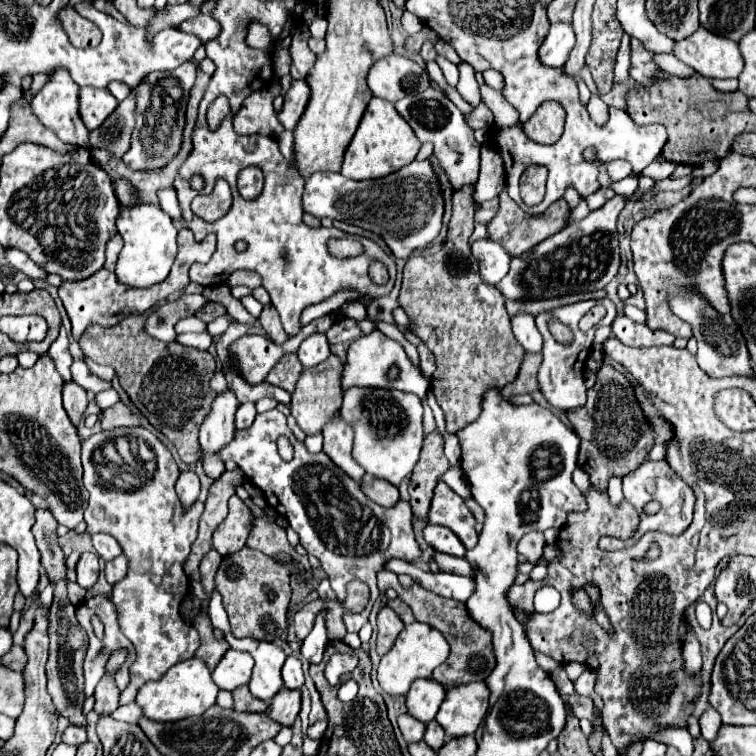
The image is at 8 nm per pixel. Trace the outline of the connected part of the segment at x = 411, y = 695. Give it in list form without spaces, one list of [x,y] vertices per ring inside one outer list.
[[[431,678],[415,680],[407,692],[407,712],[421,722],[431,722],[439,712],[443,698],[445,688],[439,682]]]

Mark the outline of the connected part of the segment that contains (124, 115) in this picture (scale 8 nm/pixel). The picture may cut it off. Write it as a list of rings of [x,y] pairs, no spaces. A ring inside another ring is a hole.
[[[129,92],[125,100],[119,102],[115,112],[89,134],[89,148],[101,148],[111,152],[111,156],[123,156],[129,148],[131,132],[135,128],[135,92]]]

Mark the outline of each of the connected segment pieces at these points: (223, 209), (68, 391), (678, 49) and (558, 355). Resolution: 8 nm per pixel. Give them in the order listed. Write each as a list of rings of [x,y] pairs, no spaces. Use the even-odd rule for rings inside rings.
[[[217,180],[215,188],[209,196],[195,196],[191,204],[195,216],[203,218],[205,222],[217,222],[223,218],[231,208],[231,188],[227,180]]]
[[[65,382],[63,386],[63,406],[67,410],[67,414],[71,416],[71,422],[77,426],[79,420],[83,418],[83,412],[87,408],[87,394],[85,390],[75,384],[75,382]]]
[[[703,26],[689,38],[675,42],[673,54],[705,78],[737,78],[743,70],[739,44]]]
[[[603,298],[603,300],[587,300],[587,302],[577,302],[577,304],[569,304],[569,306],[563,306],[563,308],[555,308],[551,312],[541,312],[535,322],[537,322],[537,328],[545,340],[543,344],[543,364],[539,368],[539,390],[543,392],[543,396],[547,398],[547,402],[555,408],[561,408],[561,410],[573,410],[573,408],[579,408],[585,404],[585,384],[583,384],[583,372],[585,372],[585,364],[589,360],[589,354],[591,354],[591,346],[593,346],[593,334],[595,334],[596,328],[589,330],[589,332],[581,332],[577,328],[579,320],[583,314],[587,314],[587,310],[595,304],[601,304],[607,308],[607,314],[605,318],[601,320],[600,325],[613,324],[615,316],[617,316],[617,308],[615,304],[609,300],[609,298]],[[551,320],[559,320],[561,324],[567,324],[573,332],[573,342],[571,344],[559,344],[551,330],[549,330],[549,322]]]

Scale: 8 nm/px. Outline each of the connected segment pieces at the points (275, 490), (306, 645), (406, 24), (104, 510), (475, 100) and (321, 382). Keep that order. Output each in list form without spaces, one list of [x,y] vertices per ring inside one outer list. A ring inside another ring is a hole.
[[[279,410],[257,414],[251,428],[237,430],[235,440],[231,440],[227,448],[219,450],[219,458],[223,462],[233,460],[249,482],[265,494],[269,506],[287,518],[289,526],[299,534],[301,546],[319,558],[339,602],[345,602],[345,588],[351,580],[361,580],[369,586],[369,606],[359,614],[351,612],[343,618],[347,632],[359,632],[367,622],[371,602],[379,598],[377,572],[385,568],[385,562],[391,558],[413,562],[421,556],[421,548],[413,536],[413,514],[409,502],[399,500],[395,506],[383,508],[369,500],[361,486],[339,470],[323,452],[307,452],[303,442],[295,440],[287,428],[287,418]],[[279,436],[287,436],[295,450],[291,462],[283,462],[277,454]]]
[[[319,612],[315,618],[315,626],[311,630],[311,634],[303,640],[301,644],[301,654],[309,664],[317,664],[323,658],[323,650],[327,646],[327,630],[325,630],[325,614],[327,612]]]
[[[407,10],[403,12],[401,24],[403,24],[403,28],[405,28],[407,34],[417,34],[417,32],[423,28],[423,22],[421,22],[415,14],[411,14],[411,12],[407,12]]]
[[[115,428],[111,432],[97,432],[83,440],[83,484],[89,490],[89,506],[85,510],[87,532],[111,534],[123,548],[123,554],[129,560],[129,570],[123,580],[113,586],[111,604],[117,610],[117,620],[121,632],[131,640],[135,648],[135,662],[129,668],[129,686],[121,692],[121,704],[129,704],[135,700],[139,688],[149,680],[159,680],[171,666],[189,660],[195,656],[199,648],[199,634],[181,616],[181,602],[189,596],[189,578],[185,576],[183,564],[191,552],[191,544],[197,538],[199,518],[203,512],[203,504],[195,502],[189,510],[183,510],[183,504],[175,492],[175,482],[179,476],[179,466],[173,460],[171,452],[163,442],[159,442],[149,430],[139,428]],[[123,436],[123,456],[115,446],[117,438]]]
[[[461,62],[459,64],[459,72],[461,72],[461,78],[459,78],[459,84],[457,84],[457,92],[469,104],[477,106],[481,102],[481,96],[479,96],[479,84],[475,80],[475,70],[467,62]]]
[[[331,356],[327,358],[325,362],[321,362],[319,366],[315,368],[309,368],[309,370],[303,370],[297,386],[295,386],[295,392],[291,394],[291,414],[293,418],[297,420],[299,428],[307,434],[307,436],[313,436],[313,434],[319,434],[323,430],[323,424],[335,420],[339,416],[339,408],[341,408],[341,396],[343,396],[343,390],[341,390],[341,372],[343,372],[343,364],[337,356]]]

